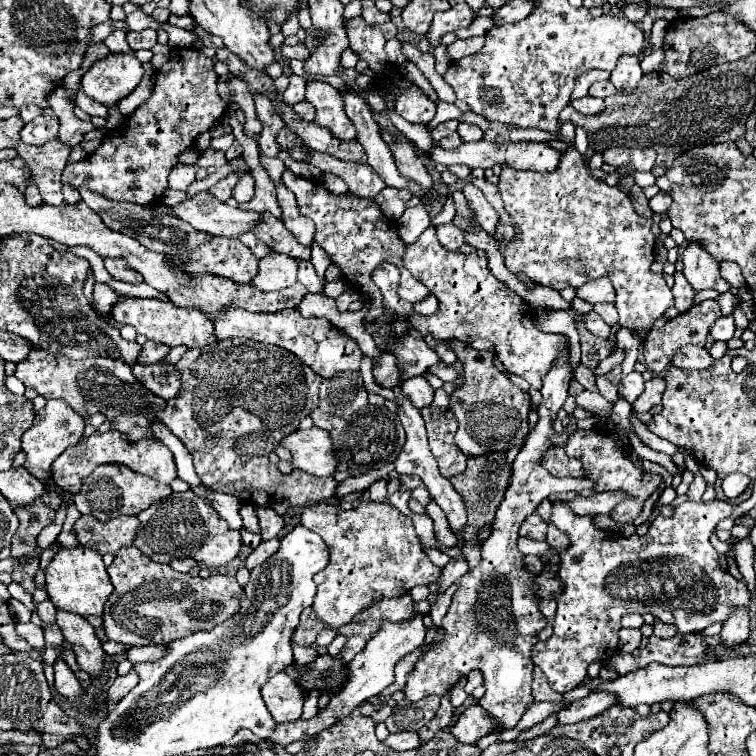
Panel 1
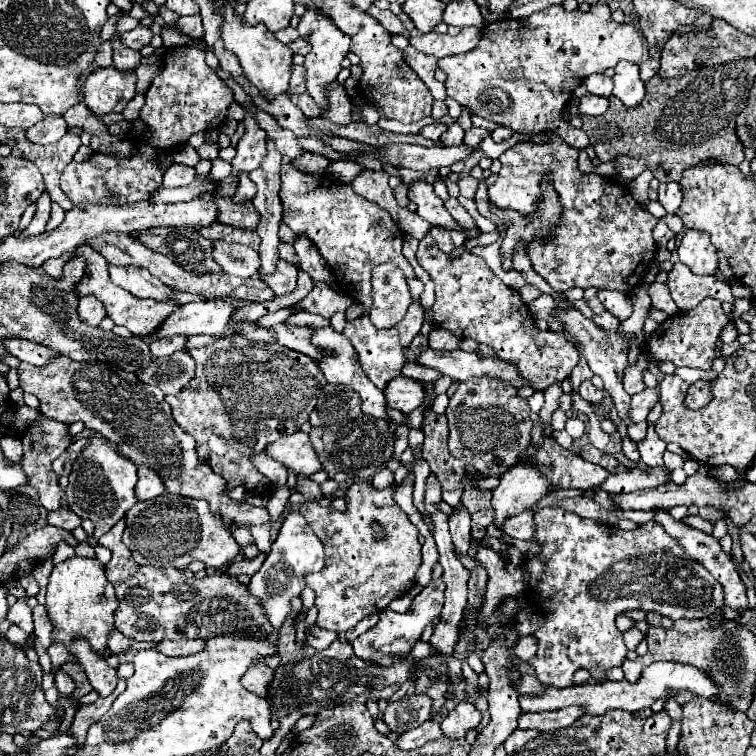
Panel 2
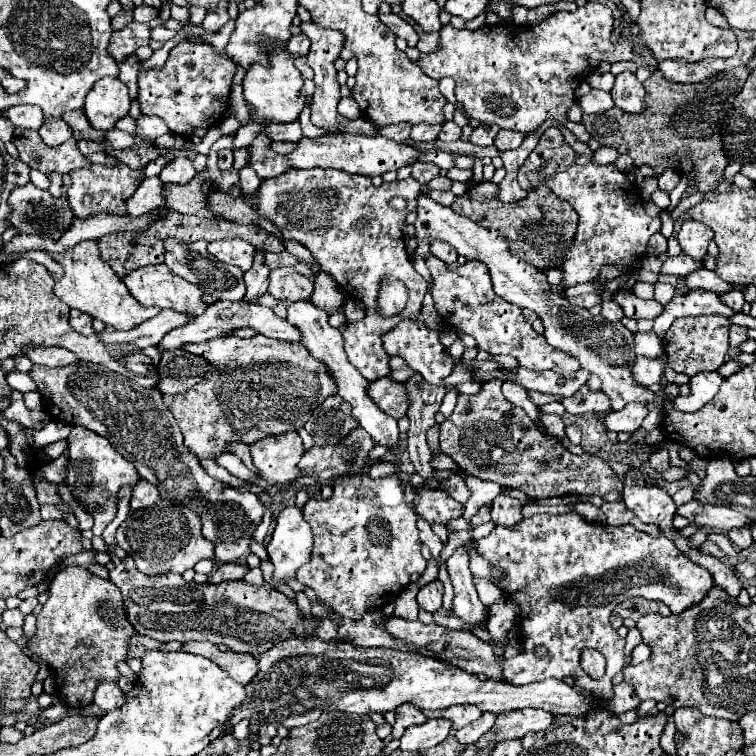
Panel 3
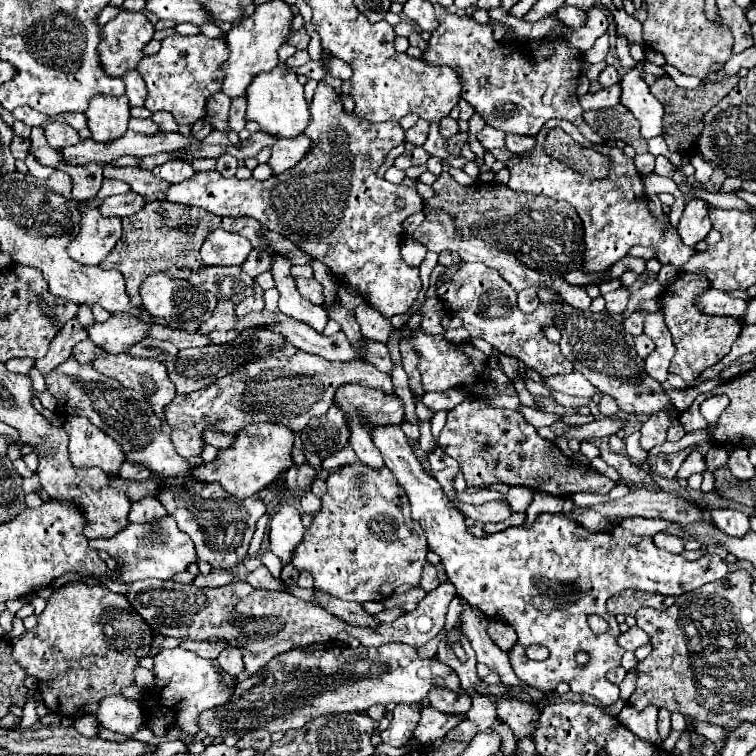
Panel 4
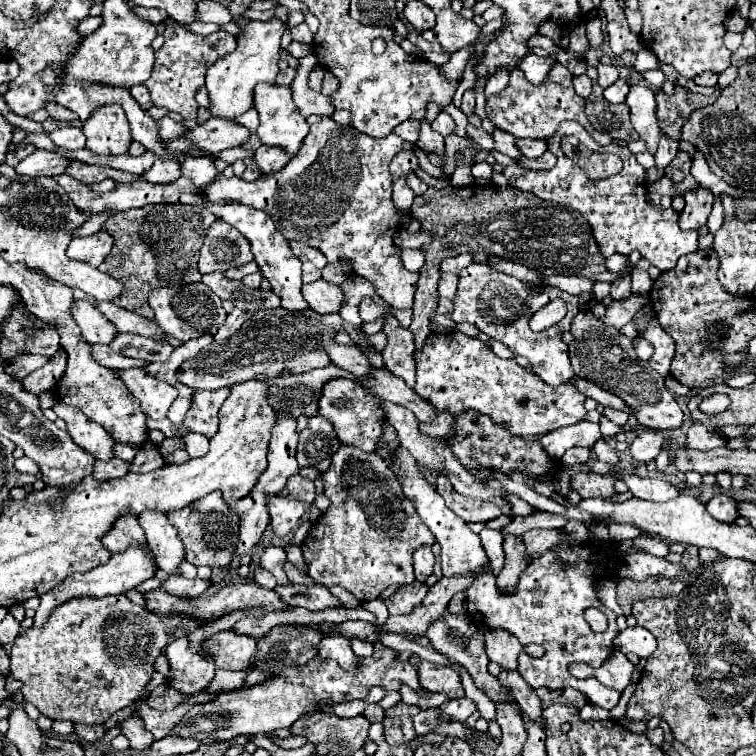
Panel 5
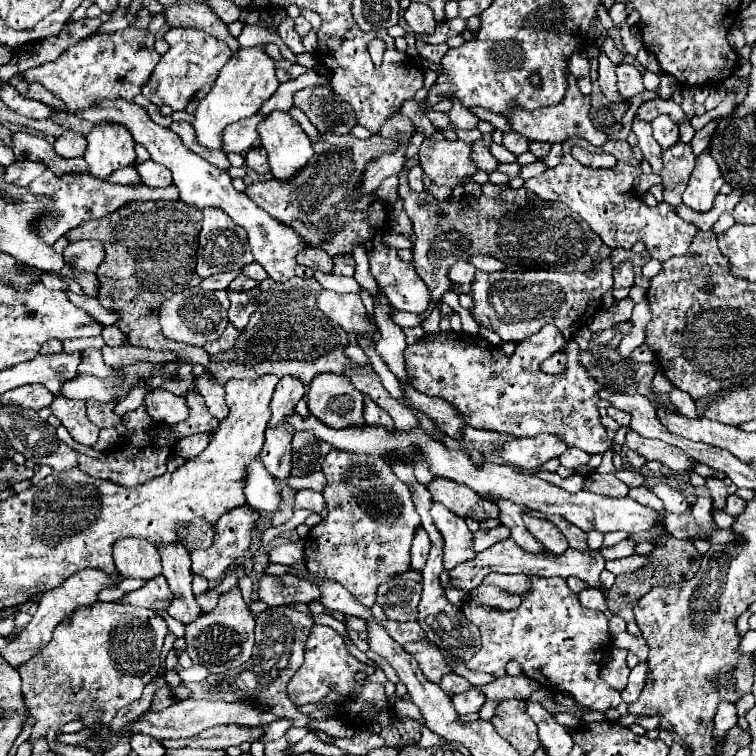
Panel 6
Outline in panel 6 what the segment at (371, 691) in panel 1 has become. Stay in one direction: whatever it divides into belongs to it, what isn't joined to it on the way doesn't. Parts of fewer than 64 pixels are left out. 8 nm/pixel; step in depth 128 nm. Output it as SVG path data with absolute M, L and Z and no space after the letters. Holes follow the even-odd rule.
M420 528L420 532L416 532L416 540L412 542L412 568L422 572L426 560L428 560L428 552L430 552L430 540L428 534L424 532L424 528Z

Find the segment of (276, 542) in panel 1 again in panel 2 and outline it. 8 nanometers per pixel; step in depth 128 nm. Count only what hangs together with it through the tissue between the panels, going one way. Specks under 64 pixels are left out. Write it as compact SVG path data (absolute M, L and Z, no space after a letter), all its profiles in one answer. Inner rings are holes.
M260 552L260 554L258 554L256 558L252 558L252 560L244 558L244 560L240 560L240 562L230 564L228 574L232 574L232 576L238 576L238 574L248 574L248 576L252 576L252 574L256 574L256 572L260 570L260 566L262 566L264 560L266 560L266 554L264 554L264 552Z

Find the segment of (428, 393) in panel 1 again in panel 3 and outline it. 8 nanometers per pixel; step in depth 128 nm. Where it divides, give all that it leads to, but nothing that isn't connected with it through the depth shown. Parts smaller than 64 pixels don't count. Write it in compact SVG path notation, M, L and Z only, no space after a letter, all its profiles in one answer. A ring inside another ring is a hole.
M380 378L370 384L368 394L372 394L374 402L390 416L394 418L406 416L410 400L408 400L408 390L404 384L394 382L392 378Z

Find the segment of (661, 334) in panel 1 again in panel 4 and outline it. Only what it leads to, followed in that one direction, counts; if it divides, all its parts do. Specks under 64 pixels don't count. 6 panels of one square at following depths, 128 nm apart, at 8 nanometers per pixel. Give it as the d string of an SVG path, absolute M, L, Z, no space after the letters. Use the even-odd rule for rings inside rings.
M678 274L678 278L668 288L664 288L664 294L660 296L662 312L666 312L666 326L676 346L670 372L682 376L686 382L694 382L706 368L718 364L730 352L732 342L742 330L742 322L738 318L708 316L696 310L696 306L692 304L694 298L708 288L710 282L700 274Z

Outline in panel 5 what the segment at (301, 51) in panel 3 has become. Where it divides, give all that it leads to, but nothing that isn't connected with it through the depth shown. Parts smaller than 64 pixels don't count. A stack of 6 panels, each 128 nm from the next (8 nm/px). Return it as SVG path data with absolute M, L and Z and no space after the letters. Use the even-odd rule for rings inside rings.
M302 22L300 26L294 26L294 28L292 28L292 38L294 38L296 42L302 42L302 44L312 44L314 34L310 32L308 24L306 24L306 22Z

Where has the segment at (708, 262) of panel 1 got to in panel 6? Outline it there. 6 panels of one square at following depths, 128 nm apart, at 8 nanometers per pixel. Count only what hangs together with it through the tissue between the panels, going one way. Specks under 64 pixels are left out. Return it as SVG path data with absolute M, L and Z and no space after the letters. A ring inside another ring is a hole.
M706 150L696 158L696 168L682 194L682 202L696 212L708 212L722 184L724 178L720 176L718 164L712 160L710 152Z

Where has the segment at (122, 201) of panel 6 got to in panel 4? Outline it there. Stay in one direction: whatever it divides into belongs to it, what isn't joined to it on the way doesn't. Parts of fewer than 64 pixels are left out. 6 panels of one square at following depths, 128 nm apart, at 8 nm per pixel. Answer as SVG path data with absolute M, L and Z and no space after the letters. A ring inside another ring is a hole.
M318 82L310 104L310 124L304 132L316 140L316 148L296 168L274 174L264 182L224 178L216 170L198 172L170 186L168 200L198 206L216 216L254 218L328 266L340 284L352 286L384 318L408 312L418 298L422 280L418 268L408 266L400 254L402 222L410 214L422 212L424 200L416 192L414 178L404 178L396 186L376 176L386 154L404 142L402 126L398 122L372 124L344 112L334 88ZM334 146L348 146L346 164L336 160ZM398 198L406 200L406 208L394 204Z

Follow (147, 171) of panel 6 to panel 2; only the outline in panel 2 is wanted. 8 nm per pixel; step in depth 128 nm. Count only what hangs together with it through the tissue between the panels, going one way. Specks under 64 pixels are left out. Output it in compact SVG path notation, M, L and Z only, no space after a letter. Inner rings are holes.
M172 164L164 174L164 186L166 188L188 186L195 178L196 170L194 167L184 166L184 164Z

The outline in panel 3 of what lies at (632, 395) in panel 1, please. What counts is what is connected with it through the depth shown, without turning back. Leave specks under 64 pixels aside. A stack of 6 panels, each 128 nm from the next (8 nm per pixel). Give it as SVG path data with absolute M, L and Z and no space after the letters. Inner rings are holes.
M638 356L634 360L634 368L632 368L632 378L636 384L640 386L650 386L650 384L656 384L660 382L662 378L662 372L664 372L664 366L666 366L666 356L662 358L644 358L644 356Z

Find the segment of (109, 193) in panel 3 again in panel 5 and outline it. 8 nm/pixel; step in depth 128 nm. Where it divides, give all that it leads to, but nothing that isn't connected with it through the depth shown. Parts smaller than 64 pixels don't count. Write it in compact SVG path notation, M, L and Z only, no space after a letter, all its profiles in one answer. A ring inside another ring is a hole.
M102 230L92 236L74 238L66 250L66 256L74 260L82 260L92 268L98 268L104 262L104 258L110 254L112 246L114 246L114 238L110 236L110 232Z

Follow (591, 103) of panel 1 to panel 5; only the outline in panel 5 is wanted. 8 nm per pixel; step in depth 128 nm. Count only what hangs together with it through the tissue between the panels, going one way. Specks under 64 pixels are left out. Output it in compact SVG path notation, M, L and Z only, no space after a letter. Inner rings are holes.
M618 78L608 90L604 90L604 98L610 102L610 104L620 104L626 100L626 94L628 94L628 82Z

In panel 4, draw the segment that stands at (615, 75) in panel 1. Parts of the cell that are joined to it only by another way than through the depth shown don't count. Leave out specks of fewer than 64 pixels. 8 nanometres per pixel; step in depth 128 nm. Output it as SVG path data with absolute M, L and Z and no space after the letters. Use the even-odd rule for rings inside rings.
M632 68L620 80L620 104L626 106L640 122L640 132L644 138L654 138L662 134L662 104L650 94L648 84L642 80L642 70Z

